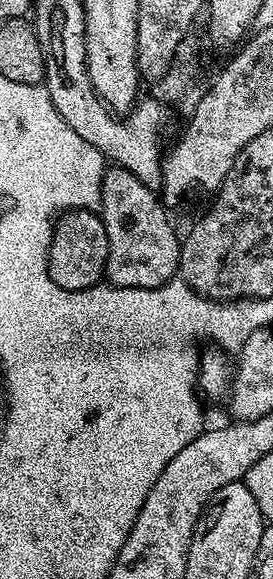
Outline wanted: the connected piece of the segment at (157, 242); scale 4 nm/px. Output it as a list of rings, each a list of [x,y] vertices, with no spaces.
[[[110,166],[101,182],[101,205],[99,214],[109,242],[109,256],[105,262],[106,280],[110,279],[117,289],[160,289],[178,274],[181,265],[181,239],[173,223],[165,213],[166,204],[154,188],[143,185],[126,167]]]

